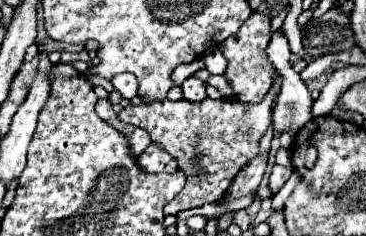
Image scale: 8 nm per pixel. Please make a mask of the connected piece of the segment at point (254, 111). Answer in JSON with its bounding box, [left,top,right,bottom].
[118,78,280,214]

